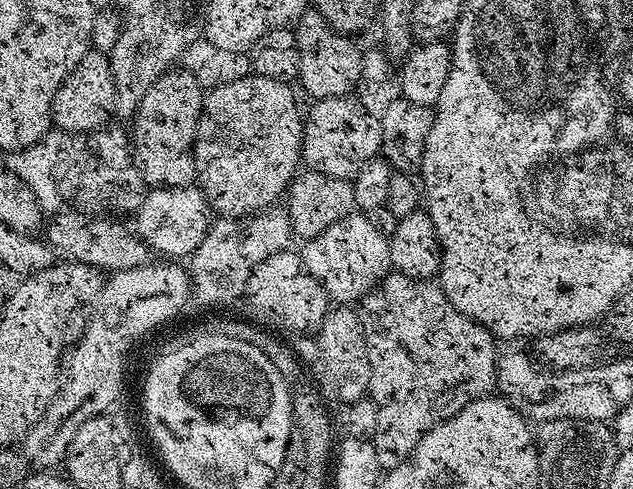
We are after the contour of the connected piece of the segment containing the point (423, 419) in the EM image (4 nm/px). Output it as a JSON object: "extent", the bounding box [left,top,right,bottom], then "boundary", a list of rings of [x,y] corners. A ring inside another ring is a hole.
{"extent":[359,273,499,469],"boundary":[[[390,273],[360,299],[359,314],[371,361],[368,398],[373,399],[379,409],[371,442],[379,465],[388,469],[399,466],[435,425],[459,413],[459,409],[473,399],[486,398],[494,390],[499,348],[495,336],[471,317],[459,313],[433,281]]]}

